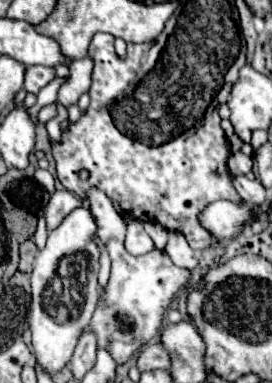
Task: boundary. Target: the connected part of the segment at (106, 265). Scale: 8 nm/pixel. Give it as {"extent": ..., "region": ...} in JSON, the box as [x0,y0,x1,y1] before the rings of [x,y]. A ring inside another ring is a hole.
{"extent":[94,234,110,284],"region":[[[94,234],[94,242],[100,248],[100,276],[98,276],[98,282],[100,284],[106,284],[106,280],[110,276],[110,258],[108,258],[108,252],[104,250],[104,244],[100,242],[100,238],[96,234]]]}

